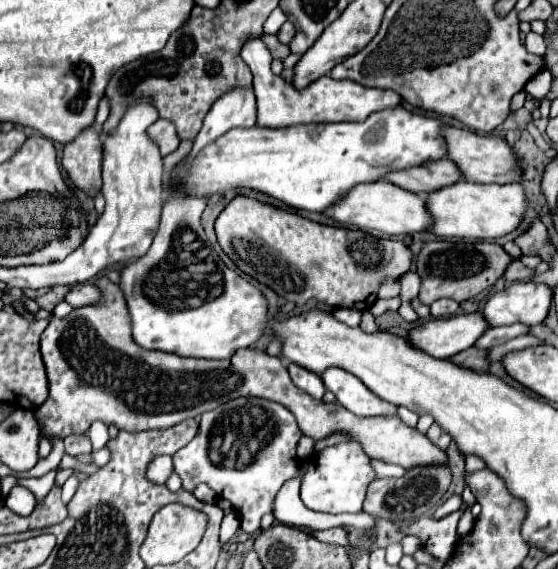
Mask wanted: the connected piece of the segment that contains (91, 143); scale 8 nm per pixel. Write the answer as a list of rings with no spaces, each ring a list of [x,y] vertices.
[[[94,128],[84,130],[74,142],[64,146],[62,166],[68,172],[68,178],[76,188],[84,190],[90,196],[96,196],[102,188],[100,178],[102,162],[102,140]]]

